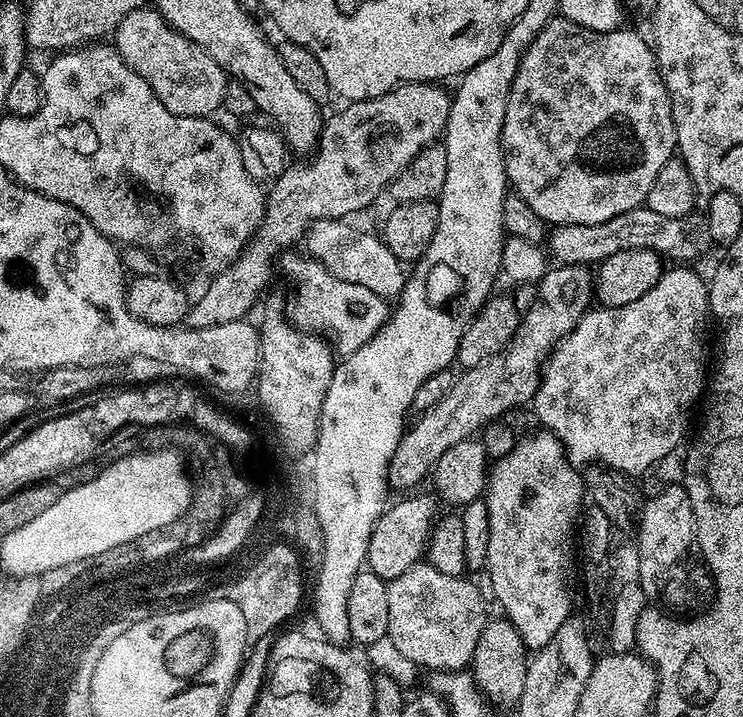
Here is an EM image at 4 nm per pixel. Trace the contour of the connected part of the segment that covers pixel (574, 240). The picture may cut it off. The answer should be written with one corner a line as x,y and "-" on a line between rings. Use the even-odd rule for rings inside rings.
647,206
626,210
626,214
618,214
606,222
598,222
590,226
561,224
553,227
546,244
548,248
552,247
550,256
557,265
583,264
585,266
599,265
600,261
610,258
610,254
635,248
648,248
651,252
660,253
661,257
669,261
672,259
672,262
692,262
688,260
698,259
707,248
710,248
708,221
703,215
662,218
662,214
654,214
654,210
650,210

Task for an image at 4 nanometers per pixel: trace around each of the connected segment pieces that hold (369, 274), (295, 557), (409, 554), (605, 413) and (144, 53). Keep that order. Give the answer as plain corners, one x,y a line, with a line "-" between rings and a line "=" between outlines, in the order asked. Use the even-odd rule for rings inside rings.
347,219
337,220
316,220
309,225
307,232
304,233
302,244
308,248
307,255
313,256
326,270
330,270
332,276
342,278
342,282
354,282
354,286
366,286
366,290
374,290
374,294
385,298
396,298
404,289
406,279
405,265
396,255
390,251
387,244
379,235
372,232
363,232
360,228
355,228
=
288,542
276,545
273,543
266,553
268,556
264,557
259,567
254,566
248,580
244,579
243,582
221,591
212,591
212,597
229,597
231,602
237,604
242,618
246,618
249,645
258,642
258,638
267,632
275,633
276,627
286,623
302,606
299,591
304,587
306,576
302,571
302,560
297,549
=
412,496
409,500
398,501
397,504
396,501
389,503
370,534
367,571
390,581
398,578
398,574
406,574
406,570
425,559
428,539
432,536
432,529
438,519
437,501
429,496
=
672,266
661,274
658,282
642,298
634,298
634,302
626,302
626,306
617,308
593,307
578,322
578,326
566,338
553,348
548,355
548,362
544,365
542,382
538,386
536,395
532,397
531,407
536,407
536,416
541,420
543,427
560,439
562,446
568,452
568,458
577,466
603,466
612,468
615,472
622,472
629,478
636,478
639,472
651,473
656,463
662,458
673,455
680,443
683,445
684,431
688,428
688,419
692,416
692,407
696,404
700,392
706,388
706,369
710,364
710,356
704,353
704,339
708,336
710,328
710,313
708,311
708,286
705,277
691,272
688,266
=
145,6
126,14
114,33
114,47
135,72
154,90
158,102
179,116
211,117
224,106
229,75
202,46
174,30
155,7

